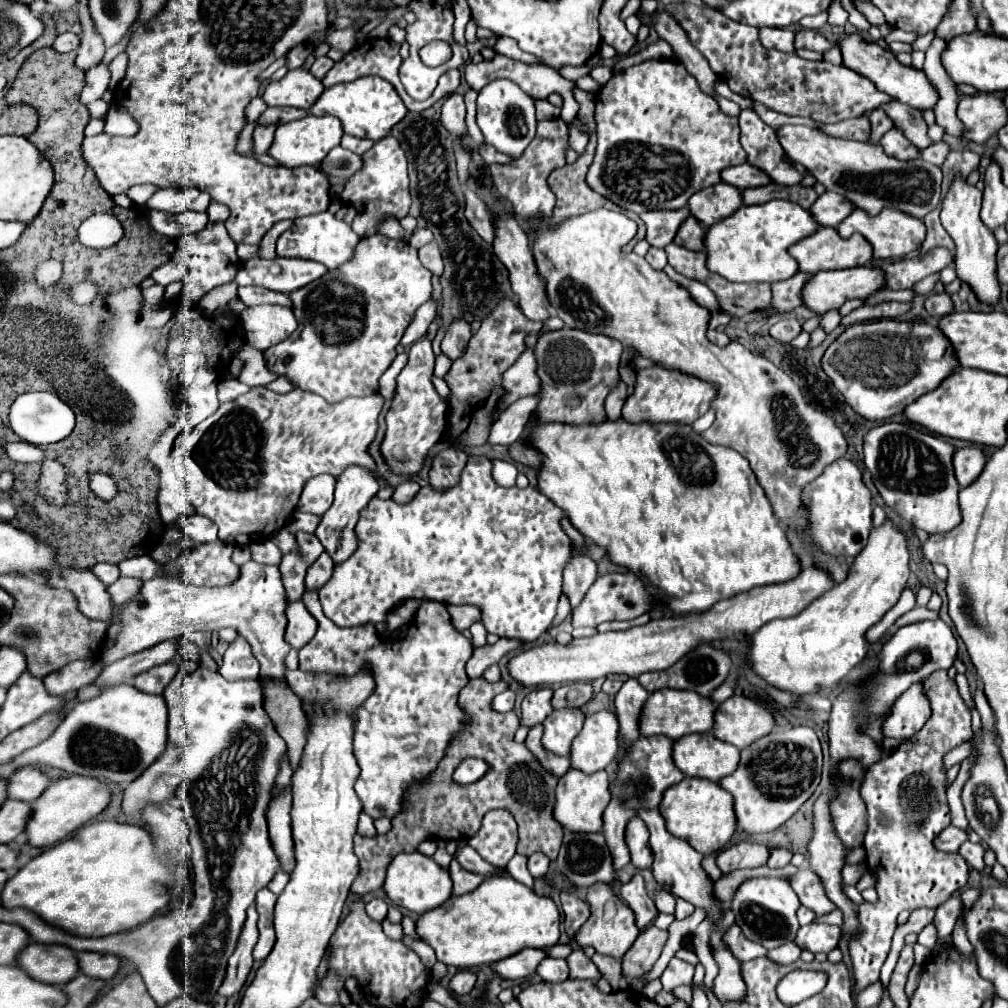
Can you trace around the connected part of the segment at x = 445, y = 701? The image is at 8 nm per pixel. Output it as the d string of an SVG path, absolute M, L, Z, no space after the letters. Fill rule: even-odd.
M305 590L301 600L319 622L317 634L299 650L299 668L303 672L355 674L365 660L373 664L375 692L357 710L353 744L361 774L355 792L371 818L393 818L399 812L403 790L437 766L447 744L465 724L457 694L467 684L465 664L471 658L473 644L451 628L447 606L429 600L421 602L415 620L409 624L407 638L389 642L381 642L373 624L339 628L323 614L315 590Z

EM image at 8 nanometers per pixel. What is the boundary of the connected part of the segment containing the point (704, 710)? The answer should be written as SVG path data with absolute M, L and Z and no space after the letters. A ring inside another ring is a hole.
M659 690L649 694L641 716L639 716L639 734L641 736L655 736L663 734L671 740L677 740L685 734L693 732L711 732L713 728L713 714L715 704L709 698L699 696L697 692L679 692L679 690Z

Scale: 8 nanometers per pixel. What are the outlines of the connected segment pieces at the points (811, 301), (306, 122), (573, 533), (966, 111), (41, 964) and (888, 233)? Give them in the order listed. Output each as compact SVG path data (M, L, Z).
M849 268L817 272L803 286L801 300L815 314L843 306L851 298L867 298L883 288L885 280L877 268Z
M309 114L303 120L283 124L275 130L275 140L273 140L273 146L269 148L269 156L279 160L287 168L305 166L305 164L317 166L327 156L327 152L341 142L341 136L343 136L343 128L337 118L333 118L333 116L317 118L317 116Z
M563 516L561 524L563 524L563 530L567 532L571 544L575 544L575 556L571 558L571 564L567 564L567 568L563 570L563 592L569 596L571 606L577 606L583 600L589 586L597 578L595 576L597 564L589 556L583 556L585 538L571 526L567 516Z
M979 92L959 100L957 118L963 122L963 138L983 144L1007 124L1007 110L999 94Z
M31 942L19 952L17 966L25 968L25 972L43 984L67 984L79 974L77 958L71 948L59 944L35 944Z
M883 208L877 216L867 216L863 210L853 210L839 226L837 230L855 230L863 234L863 238L873 246L873 256L889 256L889 258L903 258L917 250L925 240L925 224L923 220L915 216L907 216L905 212L899 212L897 208Z

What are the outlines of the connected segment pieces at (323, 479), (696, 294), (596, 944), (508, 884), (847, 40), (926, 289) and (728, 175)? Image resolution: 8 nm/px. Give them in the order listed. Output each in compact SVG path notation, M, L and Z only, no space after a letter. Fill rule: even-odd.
M315 476L303 488L303 496L297 504L297 510L311 514L325 514L333 504L335 478L333 476Z
M667 266L667 268L665 268L665 272L669 274L669 278L671 278L671 280L675 280L679 286L683 286L699 306L703 306L703 308L707 308L707 310L711 310L711 312L719 310L719 302L717 302L715 294L713 294L705 284L701 284L699 280L685 278L683 274L675 272L671 266Z
M595 884L587 888L585 900L591 906L591 916L583 924L583 928L577 932L575 940L579 942L579 946L593 946L597 954L613 956L615 960L621 960L621 956L631 948L631 944L639 936L639 928L635 926L635 916L631 908L619 900L617 892L611 890L609 884Z
M493 876L463 896L449 898L435 910L419 916L417 932L431 948L435 948L437 960L455 966L471 968L477 964L491 964L503 960L523 948L551 948L559 942L561 912L547 896L539 896L533 888L519 884L511 876ZM461 930L473 930L473 934Z
M849 34L845 38L841 38L837 42L841 54L843 54L843 64L859 74L863 74L865 78L869 78L881 92L889 94L891 98L903 102L903 104L909 104L917 110L927 110L927 108L933 108L939 100L935 88L931 86L931 82L927 80L925 72L923 70L917 70L917 68L911 68L911 66L903 66L893 52L881 48L877 42L867 42L863 36L859 34Z
M939 272L937 274L933 274L933 276L927 276L925 280L921 280L913 290L917 292L917 294L923 294L923 296L927 296L929 292L933 292L933 288L935 288L935 284L939 282Z
M747 162L743 166L725 168L721 172L721 178L723 178L723 182L733 184L739 190L755 188L755 186L767 186L769 184L767 174L765 172L759 172L759 168L751 168L751 164L747 164Z

